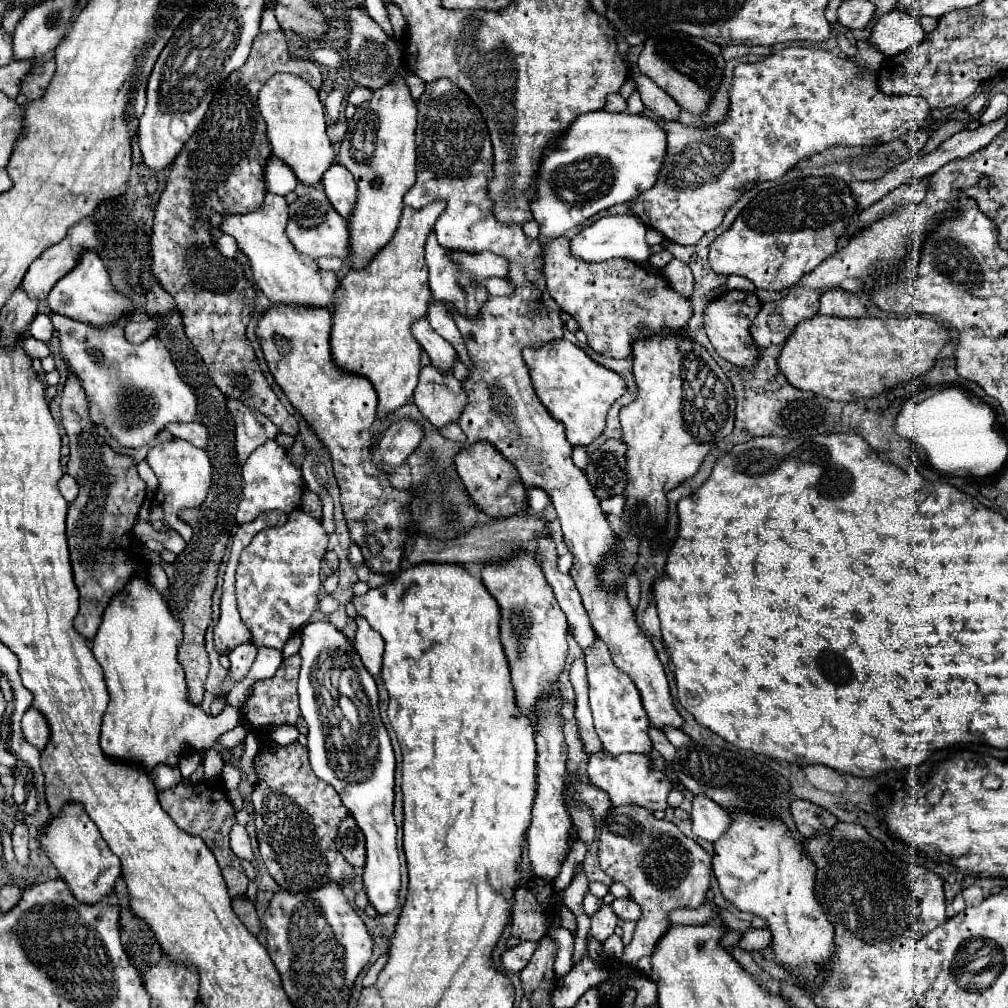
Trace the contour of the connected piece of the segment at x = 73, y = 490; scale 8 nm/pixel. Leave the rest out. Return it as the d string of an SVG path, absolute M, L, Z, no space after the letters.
M65 473L65 475L61 477L61 481L59 481L59 491L61 491L61 495L71 503L71 501L77 497L79 485L77 485L77 481L75 481L69 473Z

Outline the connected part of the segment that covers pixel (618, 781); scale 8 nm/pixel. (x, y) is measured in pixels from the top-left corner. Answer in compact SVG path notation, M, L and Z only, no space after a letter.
M595 753L589 755L587 765L589 781L607 791L613 805L639 805L647 811L667 809L667 797L671 793L671 779L665 771L659 771L653 767L651 755L637 755L637 753L623 753L623 755L611 755L611 753Z

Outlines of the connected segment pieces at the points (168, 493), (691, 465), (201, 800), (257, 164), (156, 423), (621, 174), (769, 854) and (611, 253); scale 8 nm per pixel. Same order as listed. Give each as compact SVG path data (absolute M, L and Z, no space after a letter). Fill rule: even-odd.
M173 439L169 443L155 445L147 455L147 463L159 479L159 489L155 493L155 503L151 507L151 515L147 521L165 521L186 543L189 543L193 537L193 529L179 517L179 511L199 507L207 497L207 491L211 487L211 461L207 453L195 445L189 445L189 441Z
M683 331L659 333L639 341L633 341L633 375L637 381L635 399L619 413L623 439L627 443L627 505L625 511L633 513L633 507L643 503L647 507L647 519L655 525L663 525L667 517L667 493L675 489L687 477L693 477L709 453L713 443L719 443L733 431L735 423L735 389L709 351L693 341Z
M221 777L211 779L211 781L201 781L195 787L185 787L183 783L179 783L173 789L161 791L159 793L159 803L173 817L177 827L181 827L189 835L201 837L205 841L205 845L213 851L213 855L215 855L215 859L217 859L217 863L223 871L223 877L227 881L229 895L231 897L245 895L249 879L247 879L247 875L245 875L245 871L239 863L239 857L229 847L229 829L235 823L235 811L233 811L233 805L231 805L229 797L227 797L227 791L225 791L225 785L223 785Z
M281 31L259 33L245 65L223 81L223 93L215 93L203 123L173 161L167 187L155 209L151 245L153 273L165 291L173 295L183 317L185 335L203 357L213 383L223 395L239 399L249 409L269 417L281 433L297 437L299 427L295 417L283 407L265 381L249 339L245 337L245 327L253 311L255 287L245 279L237 261L227 261L215 251L207 223L207 211L211 209L219 213L253 211L263 203L263 167L271 155L271 145L265 135L265 121L257 109L257 93L277 71L295 73L315 89L321 89L319 67L313 61L289 57ZM239 373L251 379L249 395L235 389L233 377Z
M55 313L51 321L59 331L63 359L83 383L93 423L103 425L121 445L149 445L167 423L199 419L193 389L179 377L169 351L157 337L133 345L125 341L119 323L93 327Z
M593 111L575 119L573 125L565 131L565 135L561 135L543 151L539 163L539 173L533 185L535 197L529 201L529 209L533 213L533 219L541 227L541 241L559 237L565 231L585 223L591 215L609 209L615 203L627 203L645 189L651 189L661 169L665 147L667 147L665 131L657 125L657 121L643 115Z
M731 813L731 819L733 819L731 827L715 843L715 857L713 857L713 873L719 881L723 897L731 901L737 909L767 919L769 929L773 933L771 945L775 951L775 959L789 971L793 971L793 975L799 981L805 983L813 979L813 983L817 983L823 977L819 967L833 955L835 945L833 945L833 925L827 921L821 905L815 899L815 865L809 863L809 859L805 859L801 843L795 841L785 823L745 813L737 815Z
M613 215L613 217L603 217L595 221L593 225L585 227L581 233L577 233L569 243L571 243L571 255L575 259L587 261L587 263L601 263L605 259L613 257L623 257L635 263L643 263L649 259L649 245L645 243L645 231L647 227L633 215Z

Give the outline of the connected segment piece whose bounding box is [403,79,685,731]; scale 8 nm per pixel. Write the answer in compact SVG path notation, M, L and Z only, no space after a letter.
M437 79L429 85L425 85L423 95L417 99L417 109L419 109L419 127L417 127L417 133L415 133L417 135L417 181L403 197L405 207L419 209L419 207L425 207L425 205L435 203L435 201L445 201L447 207L435 223L435 233L437 233L437 239L439 239L441 247L445 247L449 251L467 251L467 253L493 251L495 255L505 257L507 263L509 263L507 281L513 285L511 295L507 295L507 297L489 297L475 317L459 313L457 309L451 311L453 319L455 319L455 323L457 323L457 327L459 327L459 331L465 339L467 355L469 355L471 365L473 365L473 367L467 367L469 373L467 373L467 379L463 381L463 391L467 395L467 405L465 405L463 413L459 417L459 425L461 425L463 433L467 435L467 445L473 445L477 441L493 443L495 449L519 471L519 477L521 477L525 487L545 489L545 493L549 495L549 499L551 499L551 503L553 503L553 507L559 515L561 529L563 529L563 535L565 535L565 545L567 545L569 553L573 555L573 567L571 567L569 575L573 577L573 581L575 581L575 585L581 593L583 607L589 613L591 623L593 623L599 639L609 647L615 667L619 671L625 671L625 675L629 675L631 681L635 683L635 687L641 695L643 709L645 709L651 725L661 729L661 731L665 727L681 729L685 721L673 705L663 665L661 665L651 641L641 633L641 629L635 621L635 615L633 615L633 611L627 603L625 591L603 593L599 589L597 563L601 563L601 559L609 551L613 551L615 535L609 529L609 521L607 521L605 513L601 511L599 499L593 495L585 473L571 459L571 447L569 447L569 441L565 439L565 427L561 427L561 423L557 423L557 419L549 419L549 411L545 411L545 407L541 407L541 403L537 403L537 395L533 391L529 371L527 371L525 361L521 357L521 349L527 347L527 345L529 347L541 347L543 343L547 343L551 339L561 339L563 337L563 321L559 317L561 309L557 307L557 301L549 295L549 291L545 287L541 245L537 243L537 239L529 239L523 233L521 225L505 225L493 213L495 203L487 193L489 191L489 181L493 179L493 147L491 147L491 141L489 141L489 131L487 131L487 125L483 121L483 115L475 107L475 103L463 91L459 91L459 87L453 85L451 81Z

